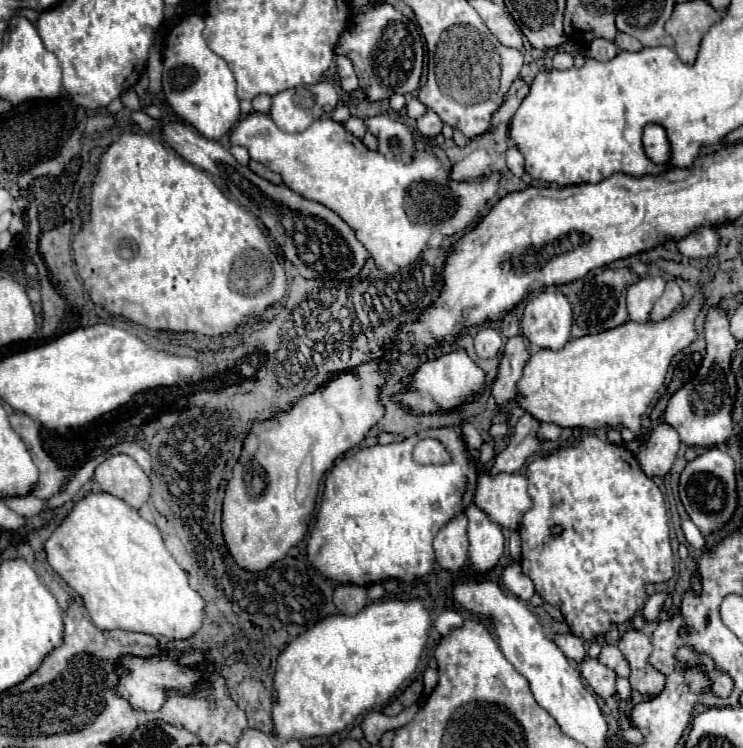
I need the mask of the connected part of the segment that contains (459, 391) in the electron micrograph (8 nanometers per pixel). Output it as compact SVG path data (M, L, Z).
M455 350L437 360L421 364L421 368L411 378L407 378L407 388L399 396L395 396L395 400L407 406L415 414L427 414L439 410L447 412L463 402L475 400L477 394L483 392L483 386L485 386L485 372L467 356L467 352Z

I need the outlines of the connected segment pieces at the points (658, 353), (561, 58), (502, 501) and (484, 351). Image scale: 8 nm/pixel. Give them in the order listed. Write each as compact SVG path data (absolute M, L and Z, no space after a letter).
M697 294L687 308L675 310L669 318L661 322L639 324L633 320L627 320L619 328L569 340L565 348L557 352L537 350L535 354L531 354L529 362L525 364L523 376L517 384L517 390L519 390L517 404L539 422L553 422L561 428L579 426L579 428L591 428L591 430L601 426L611 426L611 428L625 426L641 442L641 416L651 404L651 400L655 398L655 394L661 390L671 358L697 338L695 318L701 310L701 304L703 304L703 298Z
M557 52L557 54L553 56L553 68L565 70L565 68L571 68L571 66L573 66L573 56L571 56L571 54Z
M519 472L497 474L495 478L479 474L475 504L489 516L491 522L517 530L523 514L531 508L527 478Z
M481 328L475 334L475 352L479 358L495 358L503 346L501 334L495 328Z

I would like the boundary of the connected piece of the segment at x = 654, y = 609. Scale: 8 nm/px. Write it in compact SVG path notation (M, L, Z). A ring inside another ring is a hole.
M659 592L659 594L653 594L653 596L645 602L645 606L643 606L643 616L645 616L645 620L657 620L657 616L659 616L659 612L661 612L661 606L663 606L663 602L665 602L665 596L667 596L667 592Z

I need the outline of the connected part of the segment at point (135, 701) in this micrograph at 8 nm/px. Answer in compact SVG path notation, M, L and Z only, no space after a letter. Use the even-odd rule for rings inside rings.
M127 656L123 664L127 666L127 672L123 672L123 666L117 666L117 674L119 674L117 692L121 696L125 696L131 702L131 706L145 710L145 712L153 712L163 706L165 688L173 688L179 692L193 692L195 684L203 676L203 672L199 672L197 668L183 668L183 666L175 664L175 660L171 660L169 656L159 656L159 658L151 658L151 660Z

